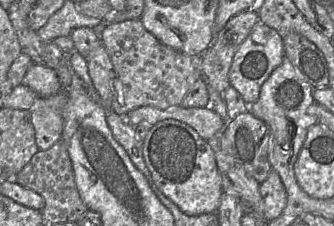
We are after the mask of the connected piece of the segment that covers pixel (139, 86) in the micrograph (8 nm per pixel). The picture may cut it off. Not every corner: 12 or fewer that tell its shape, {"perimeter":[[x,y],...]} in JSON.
{"perimeter":[[139,19],[99,38],[111,110],[181,106],[201,55],[163,45]]}

